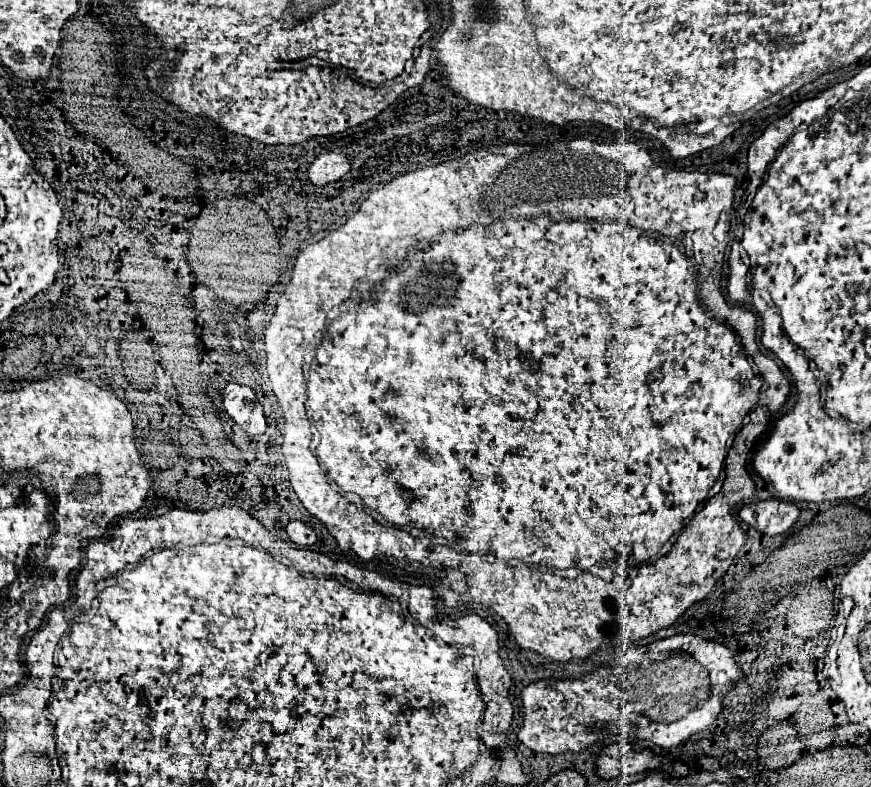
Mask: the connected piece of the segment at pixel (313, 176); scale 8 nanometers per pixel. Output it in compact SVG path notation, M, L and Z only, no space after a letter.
M324 153L316 157L316 161L308 169L308 181L316 187L324 187L328 183L338 181L350 171L350 163L346 155L340 153Z

